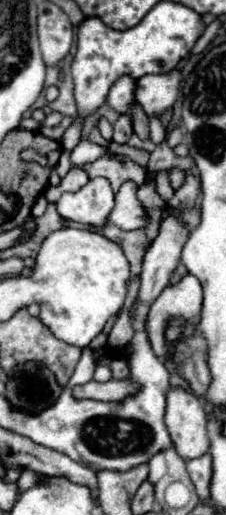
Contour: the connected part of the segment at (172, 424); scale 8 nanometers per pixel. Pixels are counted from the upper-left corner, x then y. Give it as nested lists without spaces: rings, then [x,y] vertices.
[[[170,388],[166,398],[166,428],[180,458],[192,460],[200,458],[200,454],[208,454],[210,438],[204,404],[182,388]]]

